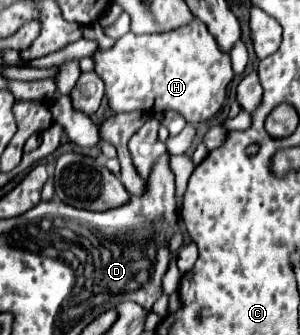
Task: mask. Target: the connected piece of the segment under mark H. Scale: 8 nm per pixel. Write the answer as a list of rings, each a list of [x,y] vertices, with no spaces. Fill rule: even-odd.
[[[200,19],[160,35],[126,33],[112,49],[98,49],[92,59],[96,73],[106,83],[108,105],[114,113],[142,111],[156,115],[172,109],[188,123],[200,123],[214,117],[222,109],[228,85],[236,77],[230,53],[220,51],[214,35]]]

